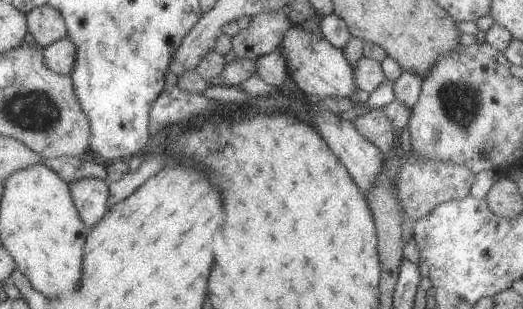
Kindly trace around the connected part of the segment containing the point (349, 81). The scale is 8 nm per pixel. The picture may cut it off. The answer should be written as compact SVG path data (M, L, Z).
M293 25L279 50L288 62L292 80L312 99L325 96L349 97L359 89L354 79L355 66L350 63L346 52L331 44L319 30L308 31L303 25Z

